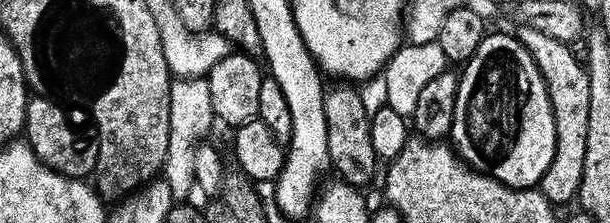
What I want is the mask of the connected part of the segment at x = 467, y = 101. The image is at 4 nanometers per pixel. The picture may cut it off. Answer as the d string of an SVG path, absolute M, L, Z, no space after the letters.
M488 32L459 73L450 144L460 161L510 189L536 188L553 163L553 107L536 58L517 38Z

